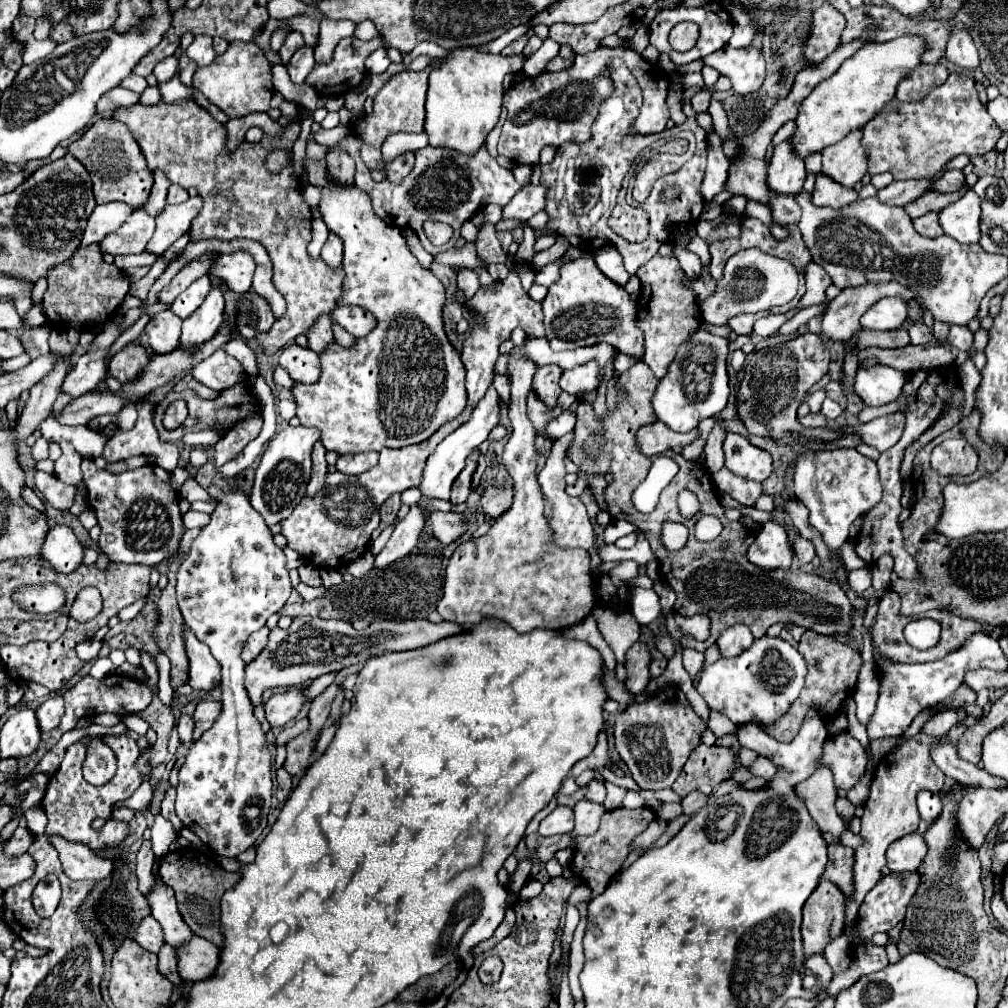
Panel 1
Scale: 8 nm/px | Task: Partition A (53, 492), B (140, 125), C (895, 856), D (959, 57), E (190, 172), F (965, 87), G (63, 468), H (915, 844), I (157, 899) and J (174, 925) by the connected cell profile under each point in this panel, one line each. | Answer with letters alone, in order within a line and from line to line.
A
B E
C H
D
F
G
I J

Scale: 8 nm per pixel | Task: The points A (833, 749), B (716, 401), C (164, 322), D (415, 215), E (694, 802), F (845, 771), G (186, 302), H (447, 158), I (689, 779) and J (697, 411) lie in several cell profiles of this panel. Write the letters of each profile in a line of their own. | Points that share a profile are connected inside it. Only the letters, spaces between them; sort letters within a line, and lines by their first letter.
A F
B J
C
D H
E
G
I

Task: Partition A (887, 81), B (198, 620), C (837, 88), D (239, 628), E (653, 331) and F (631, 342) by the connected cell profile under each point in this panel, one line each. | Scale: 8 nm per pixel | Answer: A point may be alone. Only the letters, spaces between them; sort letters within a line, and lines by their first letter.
A C
B D
E
F

